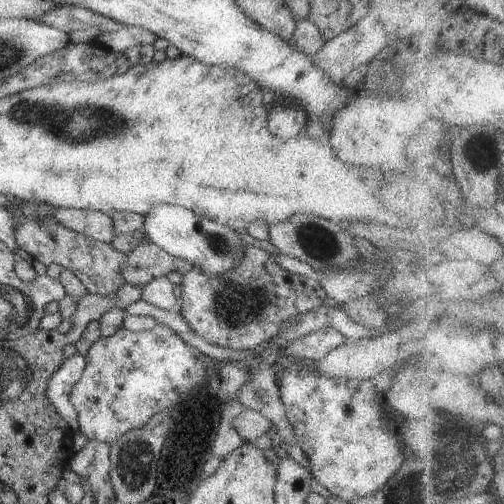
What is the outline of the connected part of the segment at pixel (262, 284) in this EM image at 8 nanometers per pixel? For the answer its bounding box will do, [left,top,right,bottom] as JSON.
[176,245,327,350]

